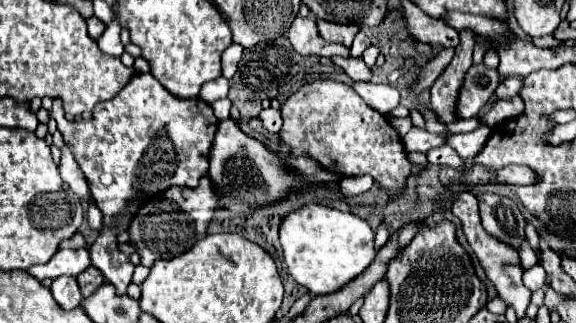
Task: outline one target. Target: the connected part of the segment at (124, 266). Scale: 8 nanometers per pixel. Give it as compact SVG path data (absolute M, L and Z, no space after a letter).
M135 73L113 99L97 103L95 115L89 123L69 123L64 117L59 99L53 101L53 119L57 121L57 129L63 135L65 145L71 147L75 161L85 173L91 197L103 215L101 233L89 247L91 265L103 273L105 281L115 287L117 295L125 295L135 267L131 259L117 249L117 231L127 231L139 207L143 207L147 199L161 195L167 187L195 189L199 185L199 179L207 173L207 157L219 119L213 115L209 103L201 99L175 99L175 95L167 93L167 89L149 73Z

